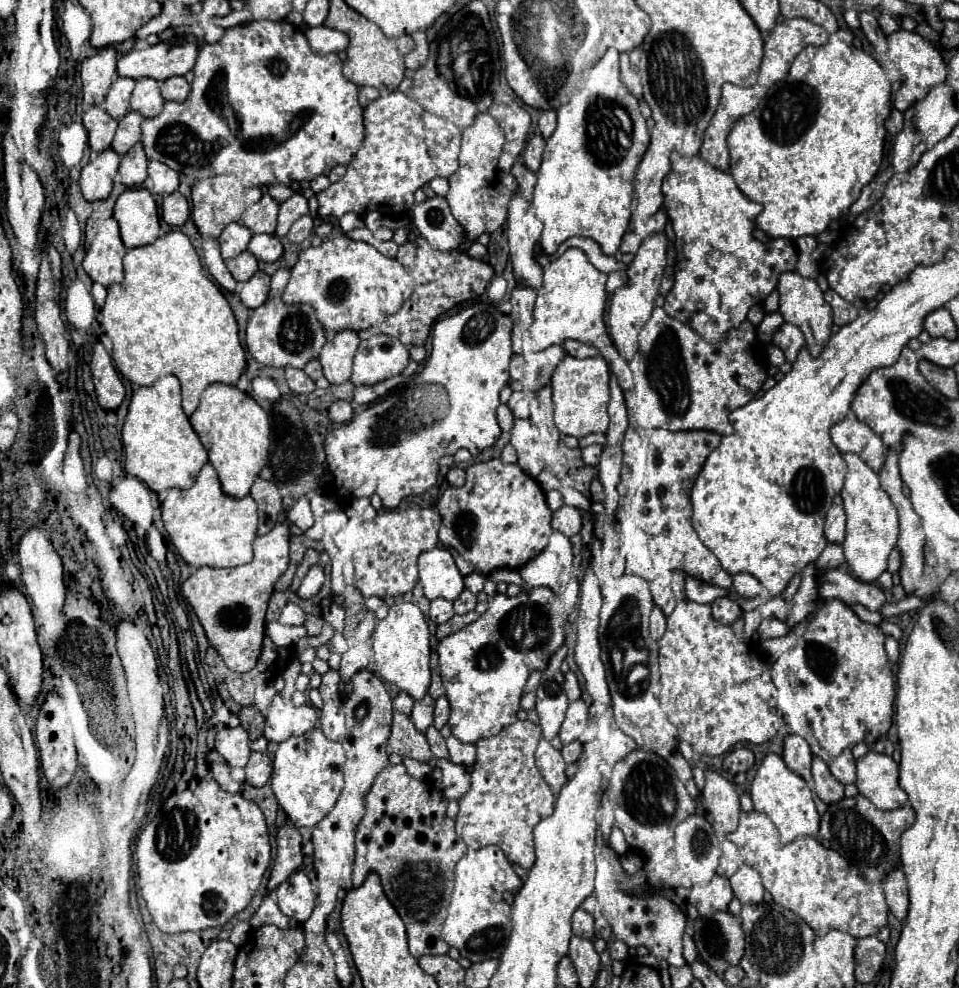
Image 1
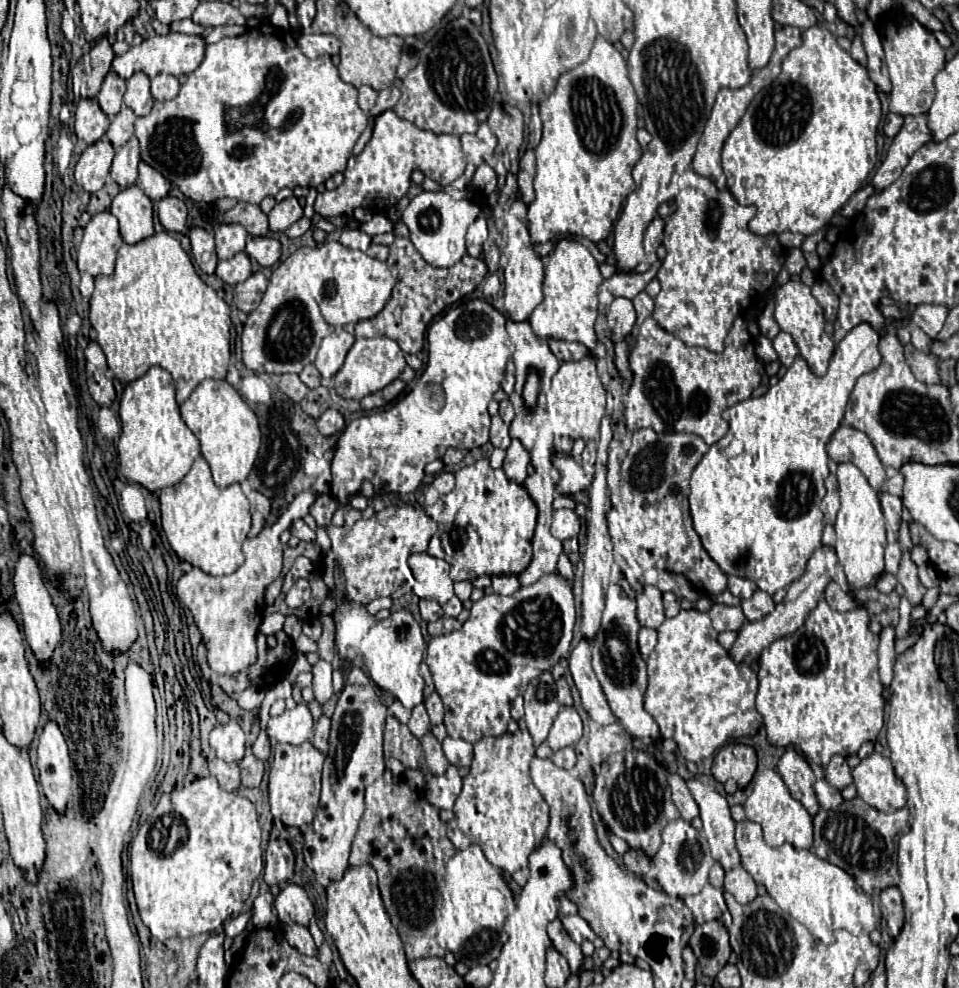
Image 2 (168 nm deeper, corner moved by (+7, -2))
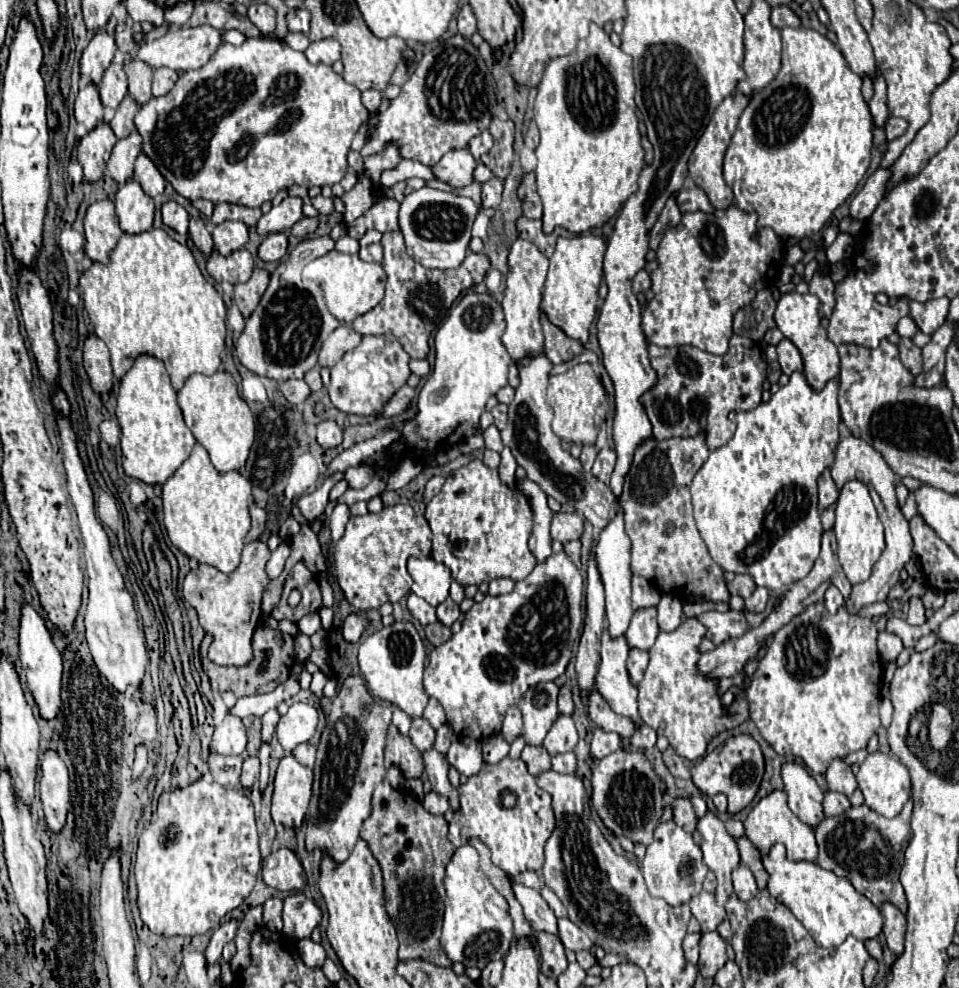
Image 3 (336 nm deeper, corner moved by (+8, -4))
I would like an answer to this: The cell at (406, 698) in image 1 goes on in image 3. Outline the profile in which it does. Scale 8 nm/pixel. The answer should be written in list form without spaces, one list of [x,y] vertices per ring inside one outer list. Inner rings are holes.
[[[395,707],[395,711],[393,711],[393,725],[401,731],[401,735],[407,735],[407,731],[411,727],[411,717]]]

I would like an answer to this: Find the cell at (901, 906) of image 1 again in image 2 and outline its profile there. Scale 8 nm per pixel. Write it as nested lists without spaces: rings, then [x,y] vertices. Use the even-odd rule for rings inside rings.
[[[886,887],[880,893],[880,909],[882,917],[890,929],[890,935],[896,937],[904,925],[904,907],[902,907],[902,895],[898,887]]]

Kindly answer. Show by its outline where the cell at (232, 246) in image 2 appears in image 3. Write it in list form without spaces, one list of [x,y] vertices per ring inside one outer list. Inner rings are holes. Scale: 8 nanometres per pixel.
[[[225,221],[221,225],[215,225],[213,229],[213,241],[215,249],[221,255],[229,255],[247,243],[247,225],[241,221]]]

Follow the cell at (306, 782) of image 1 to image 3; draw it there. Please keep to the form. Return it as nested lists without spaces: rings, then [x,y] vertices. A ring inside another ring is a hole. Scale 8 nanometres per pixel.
[[[293,755],[281,759],[275,775],[273,791],[273,821],[279,821],[283,827],[299,829],[311,799],[313,771],[301,765]]]

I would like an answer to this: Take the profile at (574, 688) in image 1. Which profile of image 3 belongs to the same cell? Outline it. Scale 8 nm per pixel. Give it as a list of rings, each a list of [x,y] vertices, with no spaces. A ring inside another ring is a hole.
[[[565,685],[559,691],[559,713],[561,715],[571,715],[573,713],[573,699],[571,699],[571,689]]]

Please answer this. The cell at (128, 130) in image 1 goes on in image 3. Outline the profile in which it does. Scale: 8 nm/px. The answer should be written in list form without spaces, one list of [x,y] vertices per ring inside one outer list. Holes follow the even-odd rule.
[[[125,95],[125,99],[121,101],[121,105],[119,105],[119,109],[115,111],[115,117],[111,119],[111,129],[115,131],[115,135],[119,137],[119,139],[123,139],[125,135],[129,135],[133,129],[135,129],[135,125],[133,125],[133,119],[135,119],[135,113],[139,111],[139,105],[137,105],[137,101],[131,97],[131,95]]]

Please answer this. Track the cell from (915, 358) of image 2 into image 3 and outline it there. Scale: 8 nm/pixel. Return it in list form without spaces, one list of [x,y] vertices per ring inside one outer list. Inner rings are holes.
[[[901,339],[899,341],[899,355],[901,355],[901,363],[913,373],[921,373],[921,349],[911,341],[911,339]]]

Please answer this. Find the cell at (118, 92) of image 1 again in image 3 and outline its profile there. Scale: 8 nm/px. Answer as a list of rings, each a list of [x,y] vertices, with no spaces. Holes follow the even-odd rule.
[[[117,59],[113,61],[99,83],[99,93],[101,93],[101,103],[105,107],[117,109],[121,99],[127,95],[127,75],[123,71],[123,63]]]

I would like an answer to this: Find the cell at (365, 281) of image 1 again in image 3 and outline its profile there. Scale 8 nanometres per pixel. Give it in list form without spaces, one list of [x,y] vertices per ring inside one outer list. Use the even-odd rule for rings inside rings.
[[[335,249],[311,261],[303,269],[303,275],[307,275],[309,279],[321,285],[331,315],[343,323],[351,323],[357,315],[371,311],[383,299],[385,281],[387,281],[387,275],[379,263],[365,263],[359,259],[359,255],[345,255]]]

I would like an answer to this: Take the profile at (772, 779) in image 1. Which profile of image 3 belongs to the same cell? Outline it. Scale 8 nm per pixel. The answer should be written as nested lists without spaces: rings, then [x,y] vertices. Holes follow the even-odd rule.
[[[773,791],[771,795],[767,795],[765,799],[761,799],[751,813],[745,819],[745,835],[751,839],[751,843],[763,853],[767,855],[769,849],[775,843],[783,843],[787,849],[787,859],[789,861],[815,861],[817,859],[817,843],[815,843],[815,831],[801,823],[797,819],[797,815],[791,813],[791,809],[787,807],[787,795],[785,791]]]

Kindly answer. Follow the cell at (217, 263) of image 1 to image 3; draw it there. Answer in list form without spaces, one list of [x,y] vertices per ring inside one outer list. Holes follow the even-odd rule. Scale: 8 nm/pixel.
[[[191,217],[189,237],[191,237],[191,241],[201,249],[201,253],[203,253],[205,257],[211,255],[211,251],[213,251],[213,239],[211,239],[209,229],[207,229],[205,223],[201,221],[201,217]]]

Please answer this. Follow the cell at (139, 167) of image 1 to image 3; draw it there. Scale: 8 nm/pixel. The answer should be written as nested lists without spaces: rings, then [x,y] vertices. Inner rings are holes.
[[[133,131],[125,139],[119,139],[107,161],[109,177],[119,185],[127,183],[133,177],[133,163],[139,153],[141,153],[141,135],[137,131]]]

